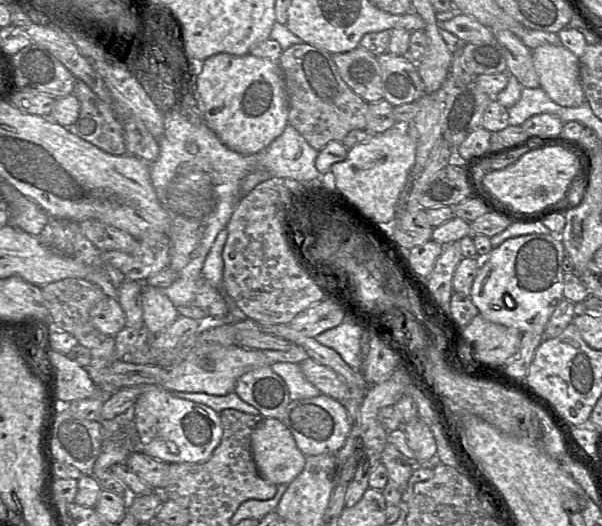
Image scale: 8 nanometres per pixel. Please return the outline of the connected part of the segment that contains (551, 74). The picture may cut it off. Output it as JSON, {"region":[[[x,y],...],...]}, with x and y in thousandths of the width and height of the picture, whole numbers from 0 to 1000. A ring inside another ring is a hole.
{"region":[[[934,86],[882,95],[895,165],[930,202],[965,202],[973,183],[963,154],[962,110]]]}

